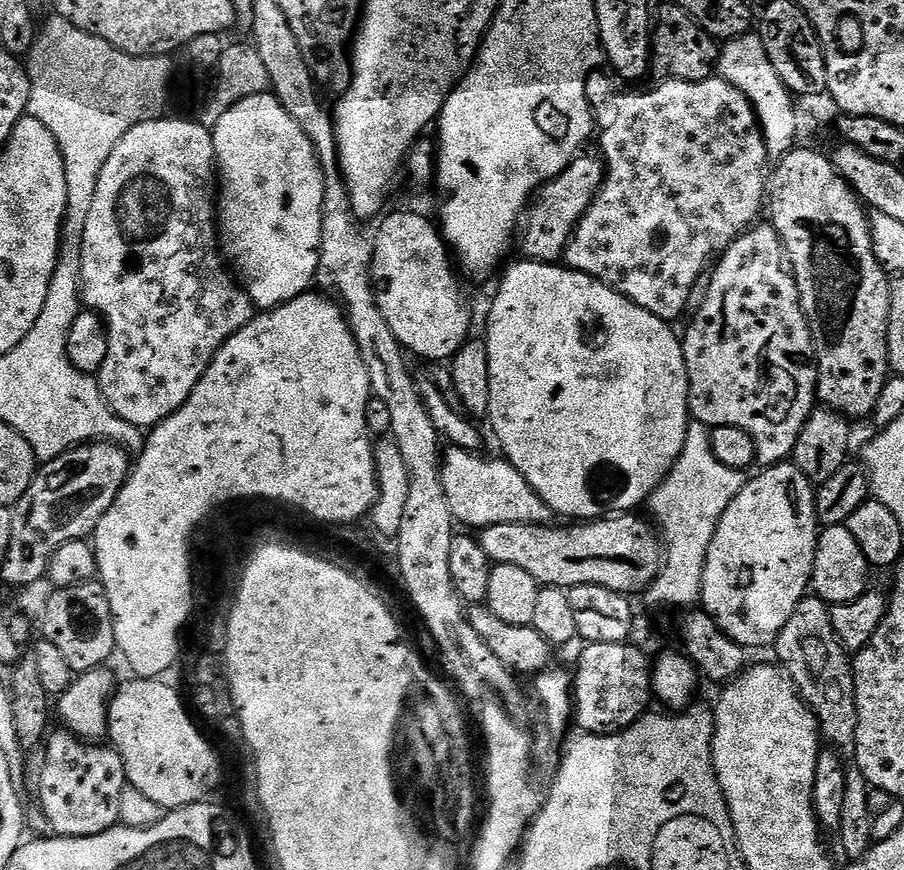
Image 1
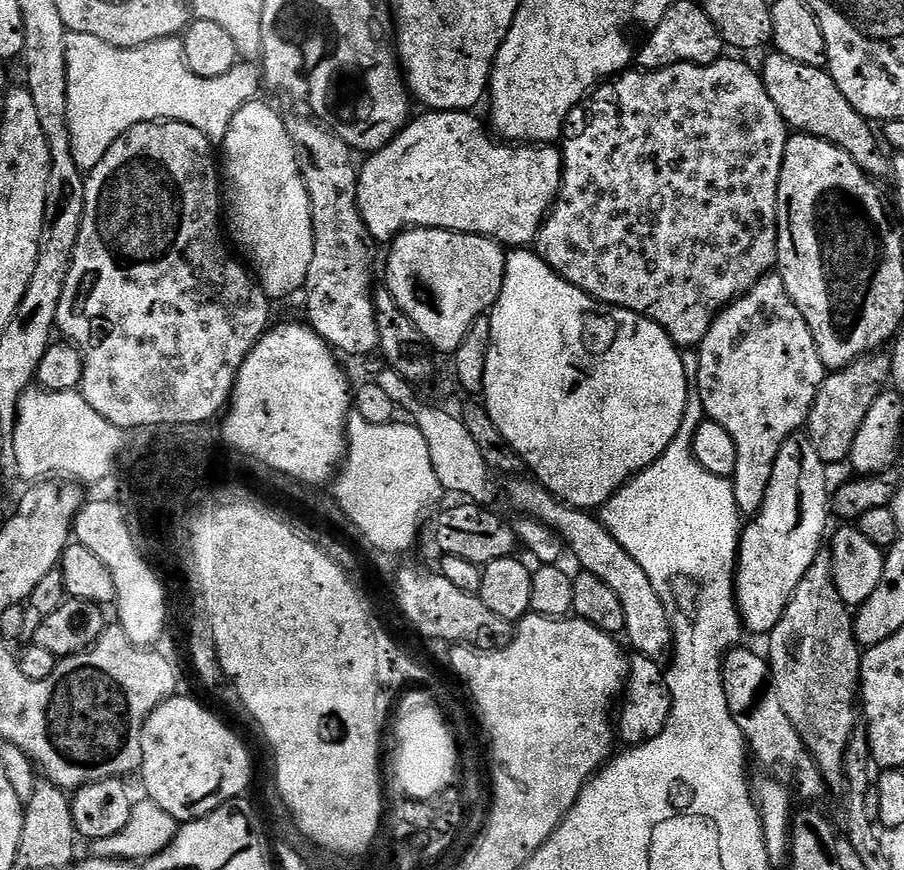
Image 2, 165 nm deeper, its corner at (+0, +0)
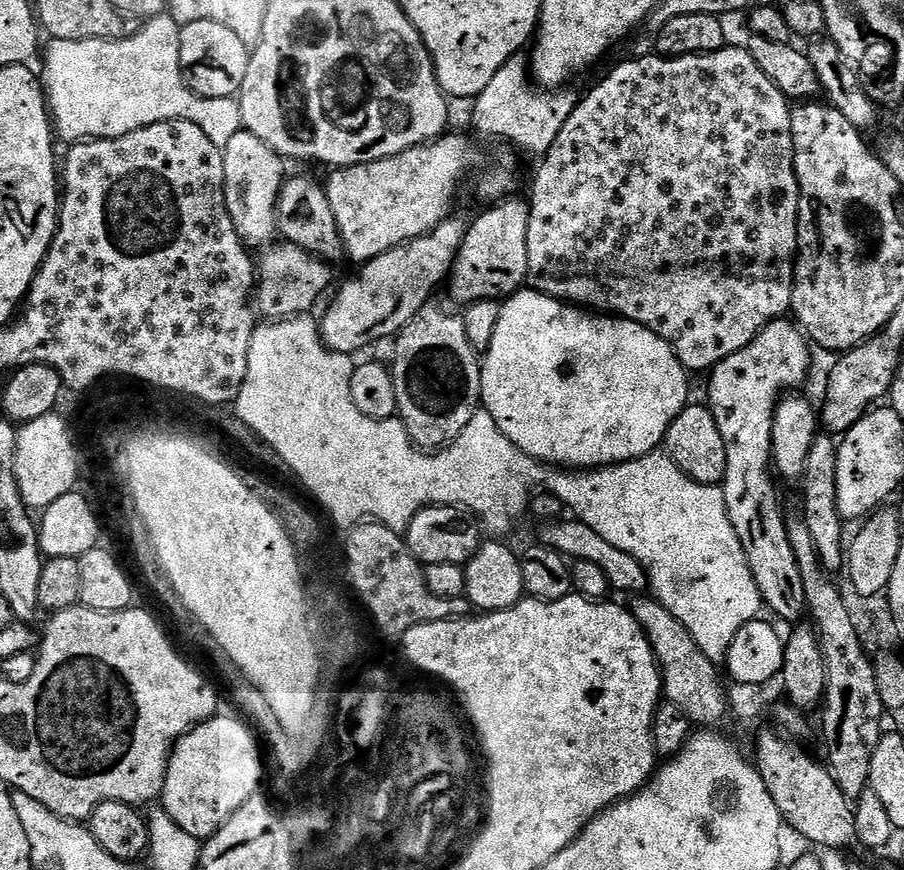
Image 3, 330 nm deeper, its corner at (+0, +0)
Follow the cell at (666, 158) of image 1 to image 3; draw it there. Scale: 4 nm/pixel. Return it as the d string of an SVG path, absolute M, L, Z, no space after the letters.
M725 46L722 50L702 54L701 56L640 56L637 60L624 60L601 84L596 84L583 97L577 99L576 109L566 118L562 130L558 130L558 138L550 146L550 150L544 153L539 161L540 169L536 172L536 177L532 180L532 196L530 195L530 207L528 217L530 226L526 234L526 250L528 251L528 279L527 287L533 292L541 292L547 296L553 296L556 300L563 300L573 306L579 306L585 310L595 310L600 314L611 314L620 317L621 320L633 320L642 326L646 326L658 338L662 338L674 351L678 362L689 373L707 373L718 362L730 358L730 354L738 354L742 346L754 342L754 338L770 322L783 320L792 310L792 287L796 281L796 247L798 246L798 210L800 209L800 191L798 190L798 178L794 170L794 138L792 137L792 109L788 97L762 74L762 66L750 58L747 47L732 48Z

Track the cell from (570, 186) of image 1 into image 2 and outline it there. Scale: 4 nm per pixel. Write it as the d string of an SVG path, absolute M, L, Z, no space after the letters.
M435 110L421 111L421 116L409 119L401 132L397 132L384 148L371 153L367 157L365 164L359 165L358 171L358 210L369 237L373 241L384 240L391 242L396 239L396 235L405 232L408 228L441 228L451 232L465 232L475 236L488 236L491 240L507 246L512 250L524 250L535 245L536 234L540 231L540 225L544 222L544 217L552 210L552 203L556 201L556 196L560 193L560 183L564 173L564 157L561 149L556 146L537 146L534 144L517 144L515 142L497 142L493 133L479 120L472 116L471 111L466 112L437 112Z

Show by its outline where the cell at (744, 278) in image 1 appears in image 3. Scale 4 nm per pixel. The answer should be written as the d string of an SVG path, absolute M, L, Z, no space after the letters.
M791 319L775 320L759 332L754 342L742 346L738 354L730 354L730 358L715 364L707 377L706 407L712 411L714 422L718 422L718 434L722 434L722 442L726 442L726 474L722 485L726 514L738 534L738 542L742 542L746 562L754 574L754 582L767 611L769 608L774 615L784 620L796 620L792 622L805 619L808 603L806 590L802 586L802 574L798 574L798 562L794 558L794 546L790 546L788 520L780 505L780 496L776 493L777 477L772 469L772 431L777 404L785 394L799 389L808 378L808 368L812 365L809 351L801 329Z

